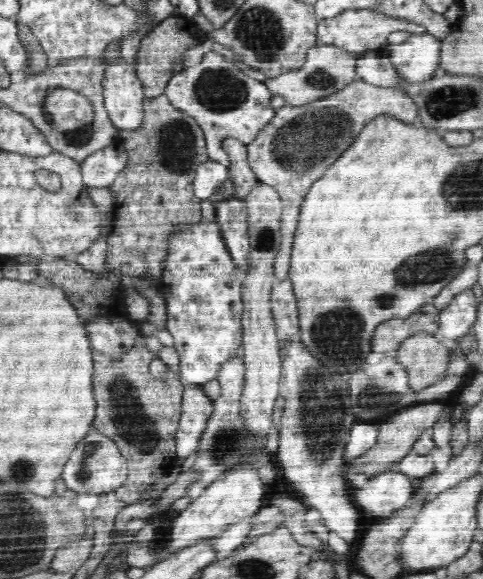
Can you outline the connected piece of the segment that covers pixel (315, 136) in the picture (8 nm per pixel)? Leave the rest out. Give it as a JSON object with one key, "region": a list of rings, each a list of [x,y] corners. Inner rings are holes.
{"region":[[[364,79],[349,83],[336,94],[307,103],[304,106],[285,104],[274,112],[273,118],[260,130],[253,142],[247,145],[249,167],[263,184],[275,188],[282,202],[280,220],[281,244],[274,260],[274,275],[285,280],[290,267],[290,254],[293,234],[299,222],[303,196],[309,192],[311,184],[325,174],[325,166],[345,151],[358,132],[379,114],[395,115],[405,123],[418,123],[418,110],[415,100],[403,90],[391,87],[373,86]]]}

